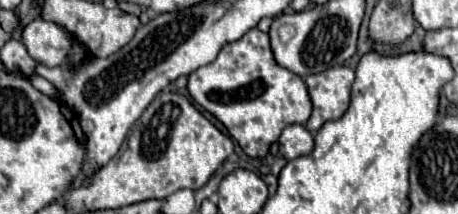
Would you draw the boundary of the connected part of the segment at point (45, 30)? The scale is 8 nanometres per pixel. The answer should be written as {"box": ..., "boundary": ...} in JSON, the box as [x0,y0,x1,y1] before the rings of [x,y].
{"box":[21,17,71,67],"boundary":[[[41,17],[21,29],[21,41],[29,55],[47,67],[65,65],[67,51],[71,49],[67,33],[59,25]]]}

